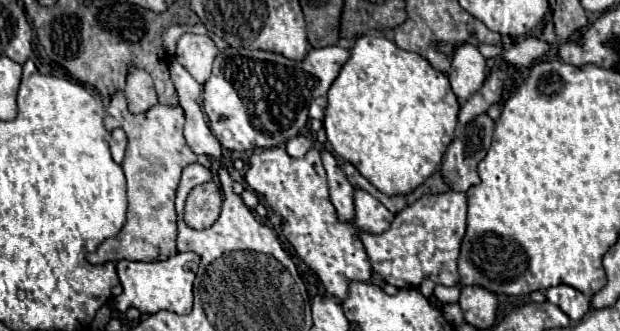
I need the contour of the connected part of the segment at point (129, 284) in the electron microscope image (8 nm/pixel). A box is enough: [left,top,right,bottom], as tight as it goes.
[112,253,200,313]

